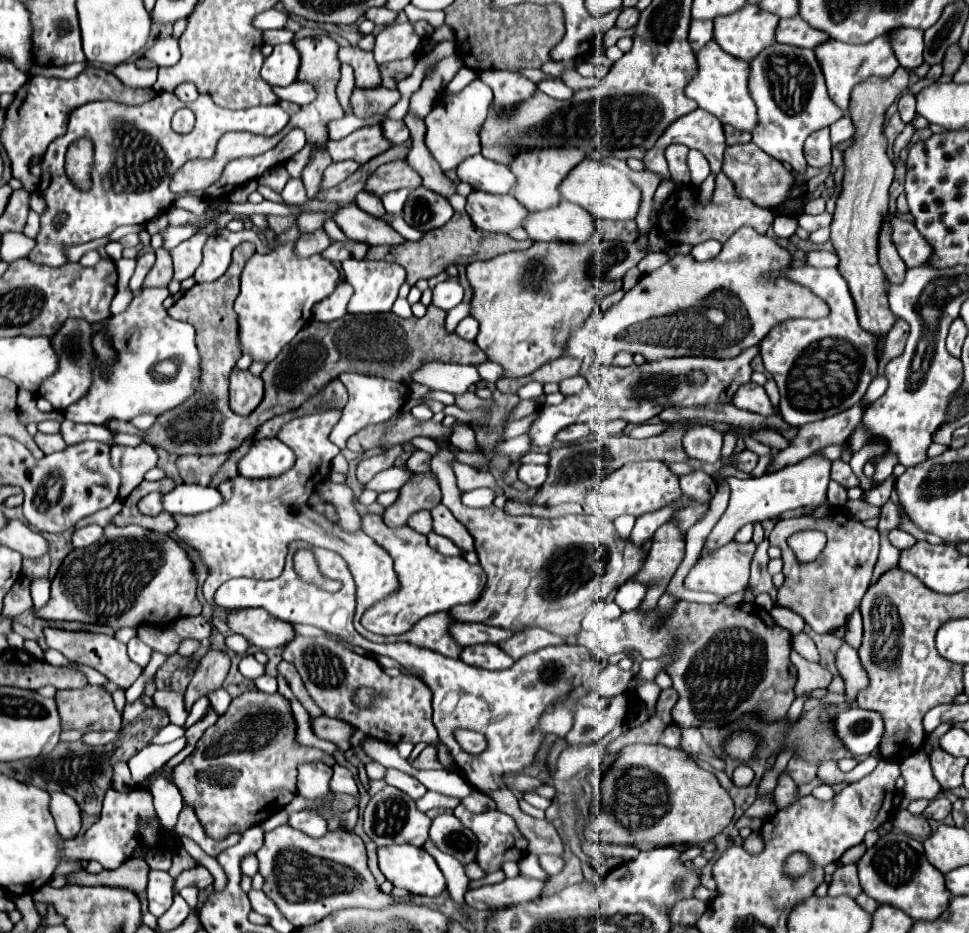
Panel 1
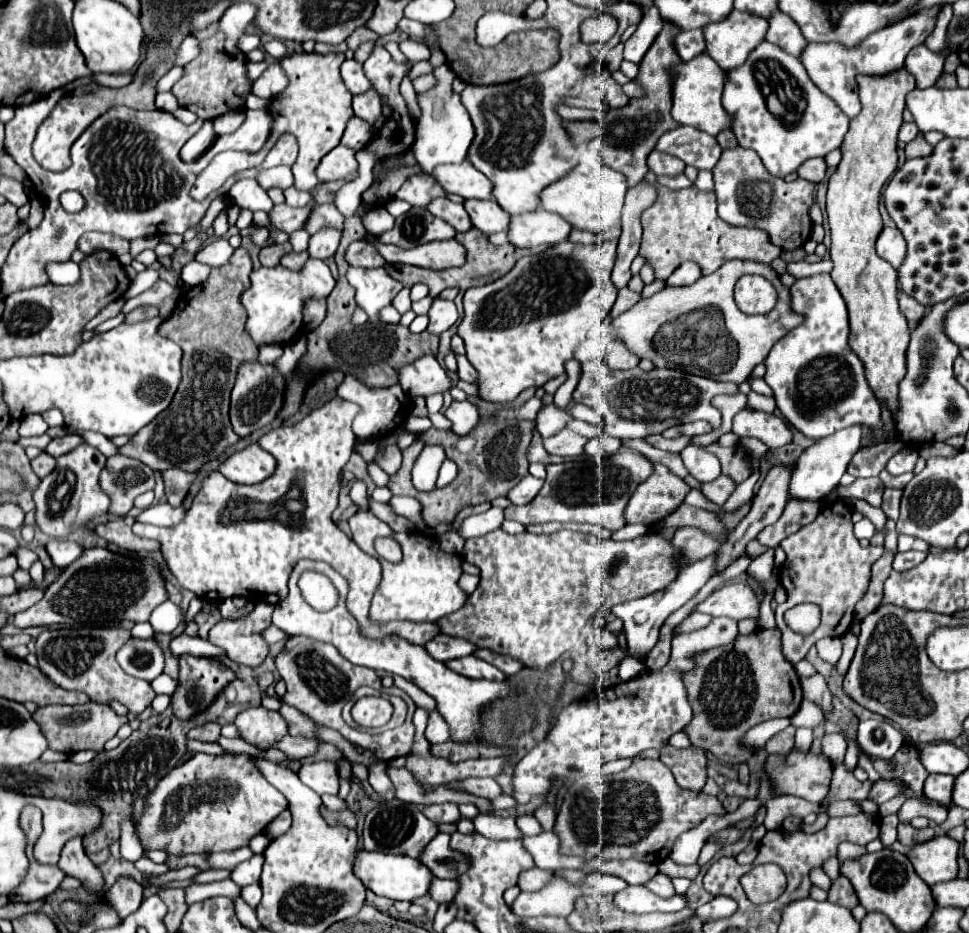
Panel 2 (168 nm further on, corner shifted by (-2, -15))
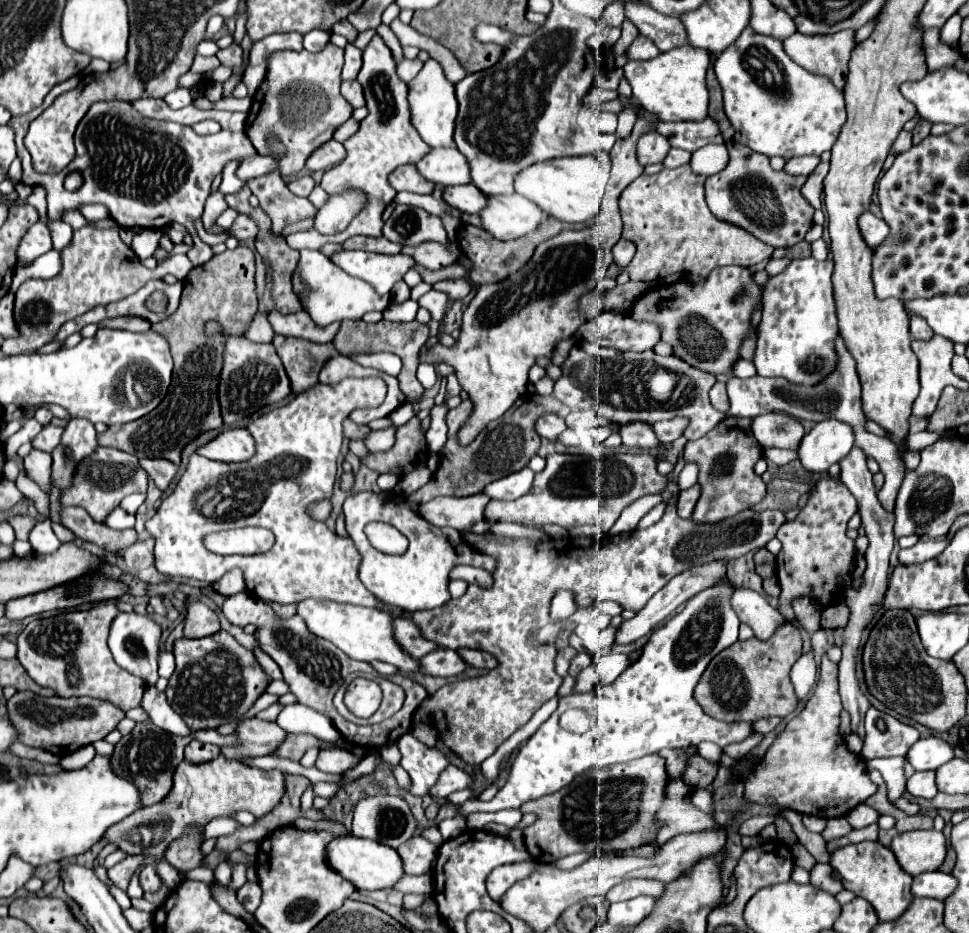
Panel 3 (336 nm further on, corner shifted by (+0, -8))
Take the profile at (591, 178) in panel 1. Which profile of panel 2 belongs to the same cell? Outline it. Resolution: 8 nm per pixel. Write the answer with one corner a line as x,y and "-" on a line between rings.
578,165
574,167
564,179
552,183
546,187
540,195
542,209
562,215
572,227
586,229
592,233
604,233
610,227
618,227
622,219
622,207
626,197
626,183
620,173
606,165
590,167
590,165

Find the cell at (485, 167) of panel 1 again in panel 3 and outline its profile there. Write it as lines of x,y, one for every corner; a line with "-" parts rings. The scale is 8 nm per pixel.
456,146
432,148
424,158
416,162
418,172
440,186
456,186
470,182
470,168
466,158

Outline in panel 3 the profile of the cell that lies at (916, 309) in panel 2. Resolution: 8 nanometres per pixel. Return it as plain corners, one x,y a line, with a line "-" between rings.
918,316
910,318
910,334
914,340
930,340
934,336
932,328
928,328
928,324

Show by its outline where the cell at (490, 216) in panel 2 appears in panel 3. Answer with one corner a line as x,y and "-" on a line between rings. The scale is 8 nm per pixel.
462,184
462,186
448,186
444,188
442,198
458,208
460,212
478,214
486,206
486,196
474,186
474,184

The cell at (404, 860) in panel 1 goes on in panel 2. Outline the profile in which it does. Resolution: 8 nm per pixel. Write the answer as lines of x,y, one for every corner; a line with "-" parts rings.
358,851
358,857
354,861
354,873
366,885
366,889
374,891
376,895
398,899
398,901
410,901
410,903
418,897
428,895
430,883
434,879
434,875
430,875
430,869
418,859
398,857
388,853
374,853
374,851

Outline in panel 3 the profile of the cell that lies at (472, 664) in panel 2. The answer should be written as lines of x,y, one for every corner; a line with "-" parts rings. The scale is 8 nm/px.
436,648
418,660
420,672
426,676
458,676
468,668
468,664
456,654
456,650

